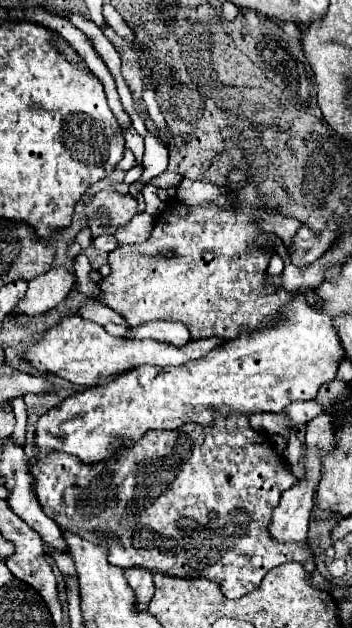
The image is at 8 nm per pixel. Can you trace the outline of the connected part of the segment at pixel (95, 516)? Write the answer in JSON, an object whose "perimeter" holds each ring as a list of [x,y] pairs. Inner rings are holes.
{"perimeter":[[[215,414],[215,422],[207,428],[203,428],[201,424],[183,424],[181,428],[175,430],[149,430],[143,434],[143,438],[131,442],[131,444],[121,444],[117,448],[117,452],[101,462],[95,464],[83,464],[77,456],[71,456],[67,452],[49,452],[47,456],[43,456],[43,460],[35,460],[31,464],[31,476],[37,480],[37,500],[41,504],[41,508],[45,510],[47,516],[51,516],[61,528],[67,528],[71,532],[81,534],[83,538],[87,536],[95,536],[91,532],[107,532],[107,536],[115,536],[111,548],[109,548],[109,560],[115,566],[121,568],[131,568],[131,566],[143,566],[149,568],[151,572],[163,572],[163,574],[173,574],[179,578],[209,578],[215,580],[217,584],[221,584],[221,590],[227,598],[241,598],[253,590],[259,588],[263,576],[285,564],[285,562],[299,562],[303,564],[305,570],[313,572],[317,568],[317,540],[313,542],[275,542],[275,538],[269,532],[269,524],[271,524],[271,510],[277,508],[281,494],[297,484],[297,476],[291,472],[291,466],[287,464],[285,456],[281,452],[277,452],[269,440],[269,436],[265,432],[257,432],[251,428],[249,424],[249,416],[219,416]]]}

